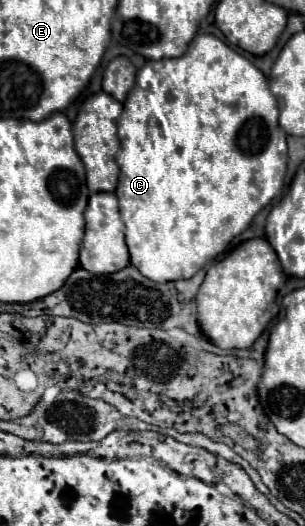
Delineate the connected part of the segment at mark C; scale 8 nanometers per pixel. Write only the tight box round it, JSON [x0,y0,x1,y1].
[115,34,287,282]

